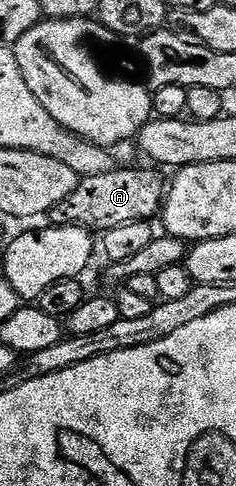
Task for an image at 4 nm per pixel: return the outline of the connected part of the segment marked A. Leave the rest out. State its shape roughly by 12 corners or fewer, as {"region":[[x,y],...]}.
{"region":[[116,166],[83,177],[51,209],[53,227],[103,234],[151,221],[164,203],[156,170]]}

